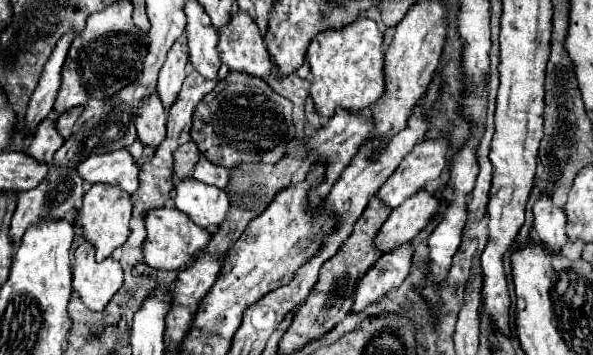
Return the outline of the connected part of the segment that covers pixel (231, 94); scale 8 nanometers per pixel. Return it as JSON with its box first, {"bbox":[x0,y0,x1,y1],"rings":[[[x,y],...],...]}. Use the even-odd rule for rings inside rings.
{"bbox":[190,73,294,169],"rings":[[[230,73],[196,107],[190,135],[208,161],[228,169],[240,163],[278,163],[294,137],[292,103],[260,77]]]}

